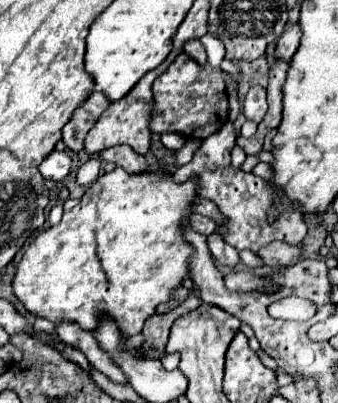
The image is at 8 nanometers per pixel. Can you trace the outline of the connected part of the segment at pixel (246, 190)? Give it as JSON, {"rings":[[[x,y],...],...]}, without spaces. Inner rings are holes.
{"rings":[[[226,121],[222,129],[218,129],[214,135],[210,135],[208,139],[202,141],[200,149],[194,153],[194,157],[188,165],[176,169],[174,181],[184,183],[190,177],[198,177],[198,183],[196,183],[198,197],[206,197],[216,203],[216,207],[220,209],[220,213],[224,217],[224,221],[222,221],[222,225],[226,227],[224,241],[228,245],[236,247],[238,251],[250,249],[256,253],[256,249],[260,249],[260,245],[268,245],[272,241],[284,241],[290,245],[298,245],[306,235],[304,217],[298,211],[282,211],[280,219],[274,221],[272,225],[268,225],[266,211],[272,207],[282,209],[278,205],[282,191],[266,179],[260,179],[252,173],[244,173],[242,169],[234,169],[230,165],[230,151],[234,145],[236,145],[234,121]]]}

